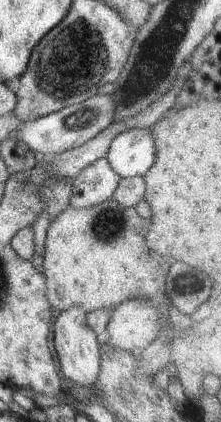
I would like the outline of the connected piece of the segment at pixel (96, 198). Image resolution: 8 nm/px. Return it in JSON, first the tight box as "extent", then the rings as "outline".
{"extent":[70,157,120,209],"outline":[[[106,157],[90,163],[74,179],[70,206],[87,209],[111,200],[120,180]]]}

